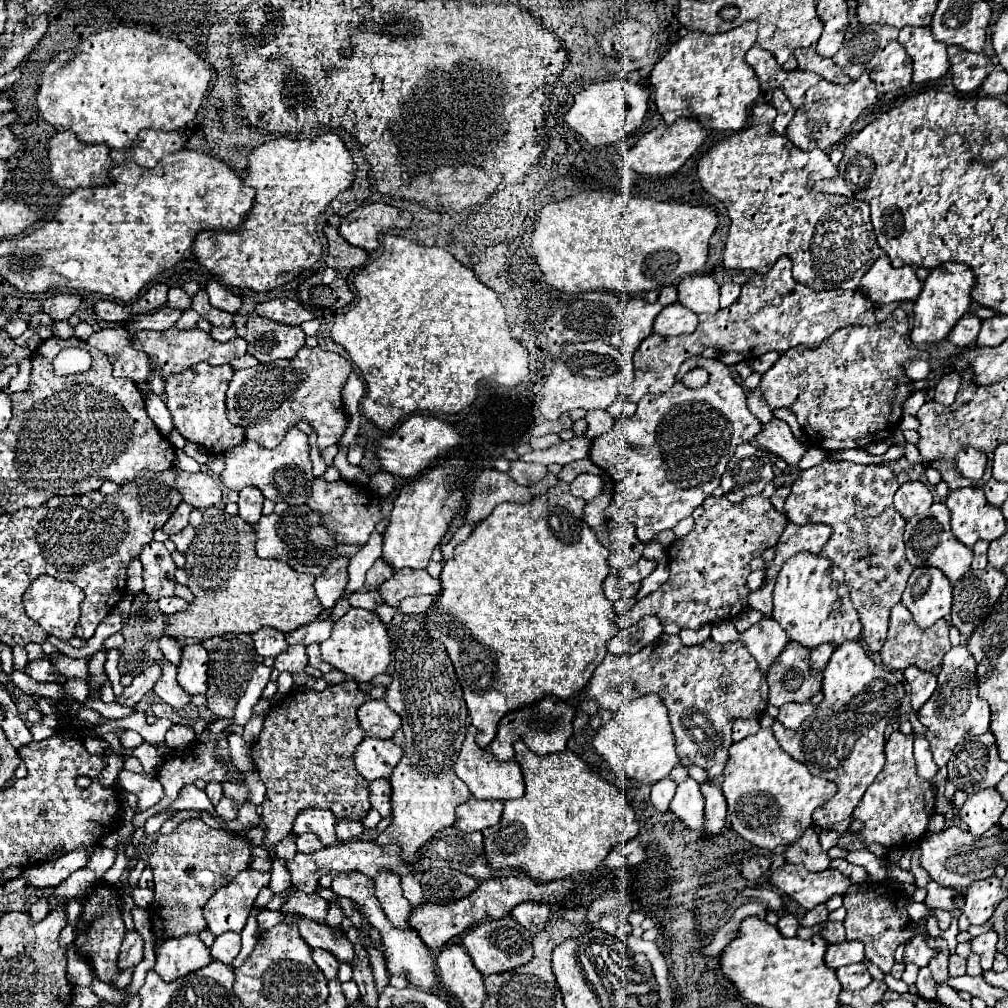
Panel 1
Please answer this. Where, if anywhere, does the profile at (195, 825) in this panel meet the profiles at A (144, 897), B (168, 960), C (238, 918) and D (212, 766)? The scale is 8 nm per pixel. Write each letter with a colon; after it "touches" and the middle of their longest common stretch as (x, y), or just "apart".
A: touches (152, 898)
B: touches (176, 937)
C: touches (215, 893)
D: apart

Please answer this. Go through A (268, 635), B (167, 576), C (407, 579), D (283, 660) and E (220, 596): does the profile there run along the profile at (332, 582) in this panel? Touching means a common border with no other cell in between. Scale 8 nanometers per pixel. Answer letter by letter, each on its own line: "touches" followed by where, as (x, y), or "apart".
A: apart
B: apart
C: apart
D: apart
E: touches (316, 594)

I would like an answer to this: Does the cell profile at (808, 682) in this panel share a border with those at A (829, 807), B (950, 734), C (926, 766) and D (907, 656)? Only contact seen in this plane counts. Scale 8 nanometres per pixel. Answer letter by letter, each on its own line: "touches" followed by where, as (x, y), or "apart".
A: touches (821, 682)
B: apart
C: apart
D: apart

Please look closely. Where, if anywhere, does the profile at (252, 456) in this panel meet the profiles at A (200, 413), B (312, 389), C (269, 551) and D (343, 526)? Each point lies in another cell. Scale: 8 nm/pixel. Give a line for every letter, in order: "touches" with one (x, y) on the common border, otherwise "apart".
A: touches (234, 446)
B: touches (271, 447)
C: touches (297, 505)
D: touches (309, 491)

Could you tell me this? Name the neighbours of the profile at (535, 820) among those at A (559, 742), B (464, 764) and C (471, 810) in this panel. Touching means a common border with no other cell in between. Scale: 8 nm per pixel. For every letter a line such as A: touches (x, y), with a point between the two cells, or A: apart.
A: touches (532, 750)
B: touches (523, 782)
C: touches (498, 820)

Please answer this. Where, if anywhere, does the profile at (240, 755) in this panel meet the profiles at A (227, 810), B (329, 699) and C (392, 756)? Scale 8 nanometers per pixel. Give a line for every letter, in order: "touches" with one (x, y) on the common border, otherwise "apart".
A: apart
B: touches (251, 756)
C: apart

